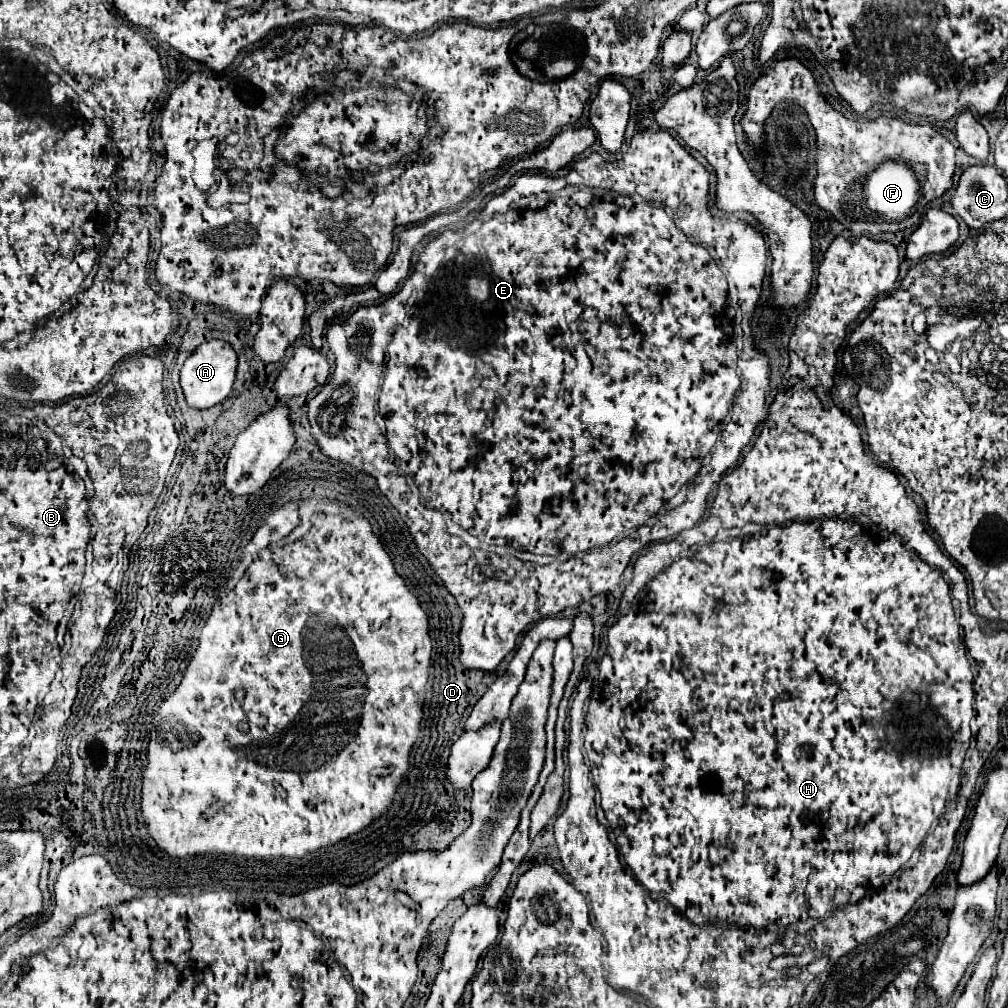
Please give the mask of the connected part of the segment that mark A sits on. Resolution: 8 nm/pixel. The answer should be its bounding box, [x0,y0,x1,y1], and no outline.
[181,340,237,408]

